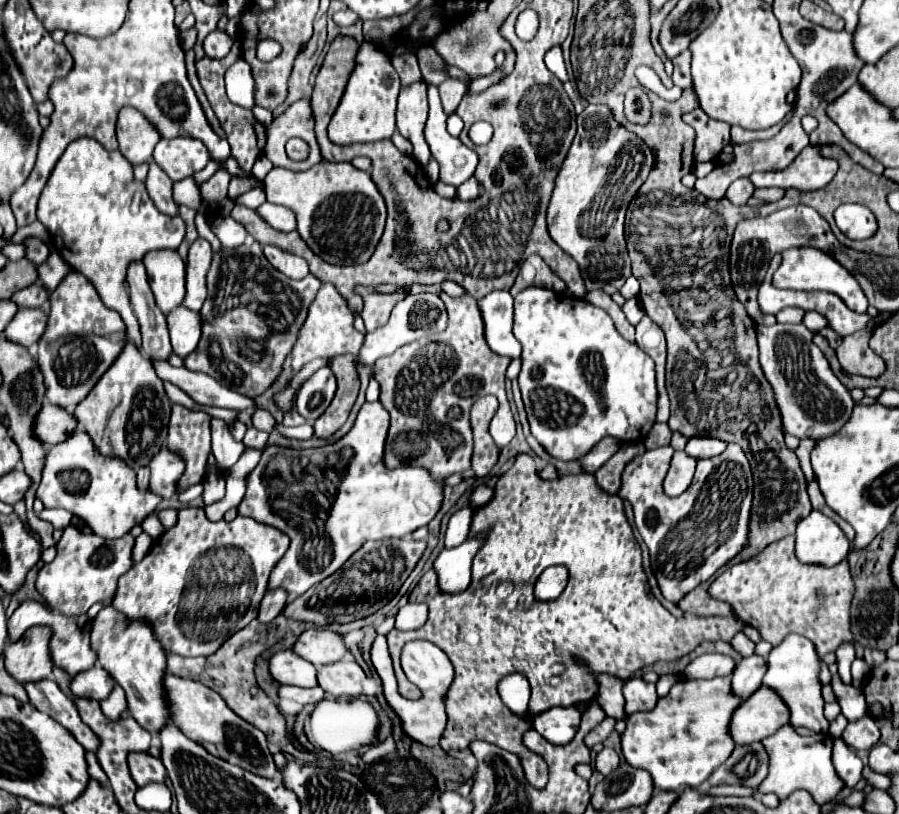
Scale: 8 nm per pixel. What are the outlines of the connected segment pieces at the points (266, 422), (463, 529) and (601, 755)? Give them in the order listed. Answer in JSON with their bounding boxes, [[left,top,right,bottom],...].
[[251,407,275,433],[445,507,471,547],[595,747,621,775]]

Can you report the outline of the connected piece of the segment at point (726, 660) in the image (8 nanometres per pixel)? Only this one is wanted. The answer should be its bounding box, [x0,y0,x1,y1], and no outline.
[683,655,735,679]

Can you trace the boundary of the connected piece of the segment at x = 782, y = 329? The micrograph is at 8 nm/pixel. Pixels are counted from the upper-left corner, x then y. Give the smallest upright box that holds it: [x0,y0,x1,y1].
[757,325,855,439]

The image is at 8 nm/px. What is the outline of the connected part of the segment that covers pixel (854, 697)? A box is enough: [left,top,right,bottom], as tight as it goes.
[831,673,867,721]

